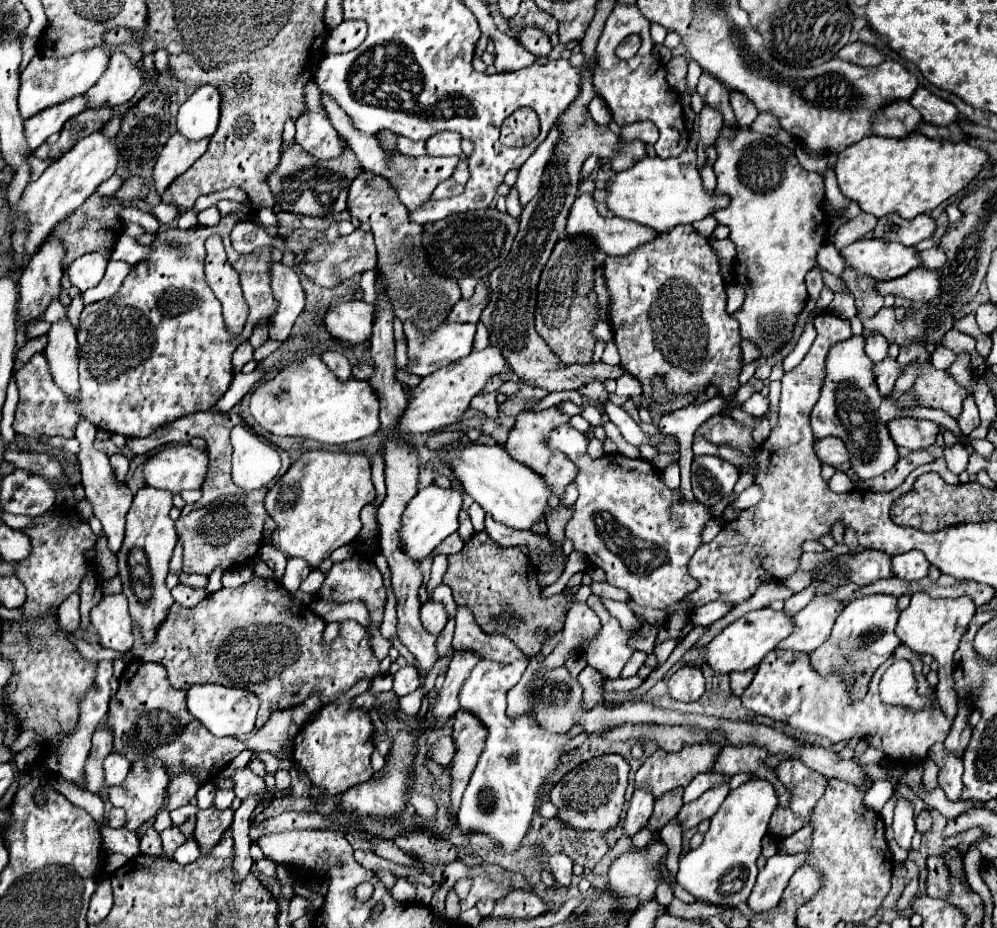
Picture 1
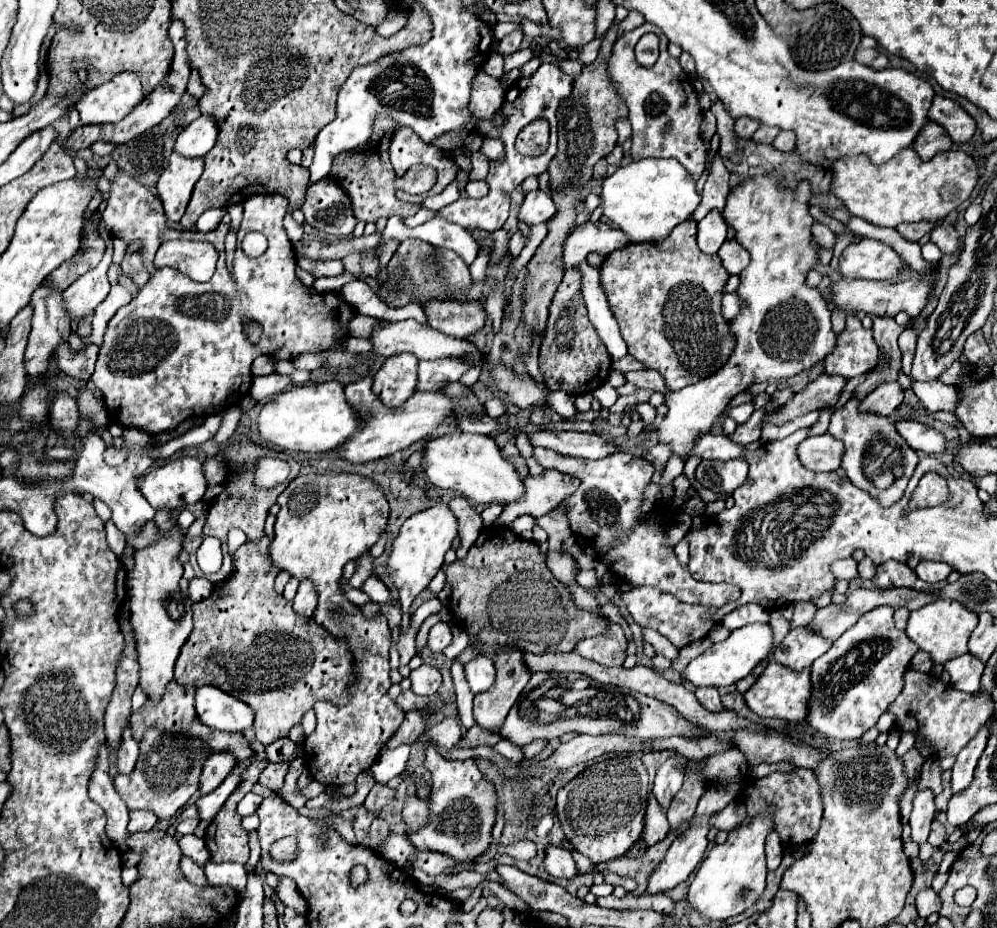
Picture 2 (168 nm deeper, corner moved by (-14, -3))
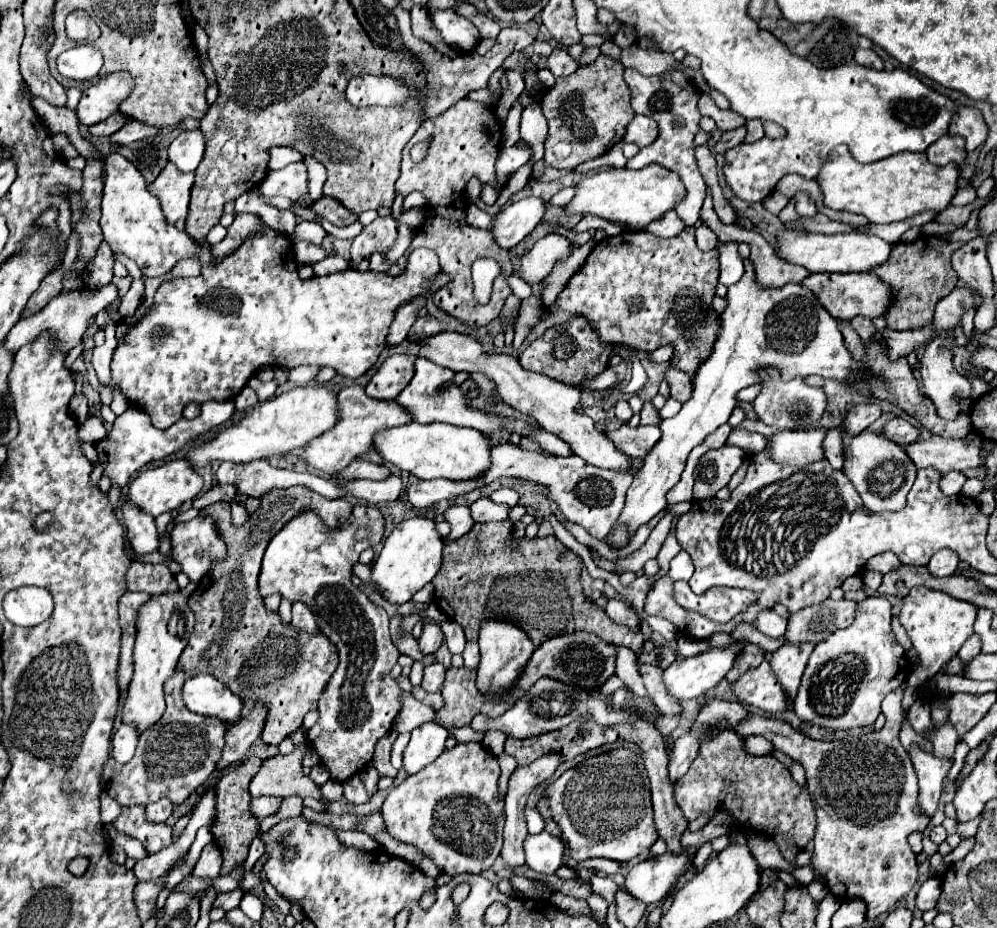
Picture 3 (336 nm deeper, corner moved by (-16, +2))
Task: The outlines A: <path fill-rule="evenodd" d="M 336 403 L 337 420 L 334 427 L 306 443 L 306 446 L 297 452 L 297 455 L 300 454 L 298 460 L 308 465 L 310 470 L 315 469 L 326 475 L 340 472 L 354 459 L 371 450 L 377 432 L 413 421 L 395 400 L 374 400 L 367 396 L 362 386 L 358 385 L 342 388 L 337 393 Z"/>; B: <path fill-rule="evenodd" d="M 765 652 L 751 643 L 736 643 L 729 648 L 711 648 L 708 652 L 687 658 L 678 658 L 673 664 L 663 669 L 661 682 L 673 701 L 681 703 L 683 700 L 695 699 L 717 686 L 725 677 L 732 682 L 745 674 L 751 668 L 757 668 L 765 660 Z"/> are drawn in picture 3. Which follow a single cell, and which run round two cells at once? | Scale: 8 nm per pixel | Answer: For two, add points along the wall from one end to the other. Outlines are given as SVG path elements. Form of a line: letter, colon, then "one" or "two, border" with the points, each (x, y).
A: one
B: two, border (745, 643), (735, 655), (733, 664), (725, 674), (725, 677)

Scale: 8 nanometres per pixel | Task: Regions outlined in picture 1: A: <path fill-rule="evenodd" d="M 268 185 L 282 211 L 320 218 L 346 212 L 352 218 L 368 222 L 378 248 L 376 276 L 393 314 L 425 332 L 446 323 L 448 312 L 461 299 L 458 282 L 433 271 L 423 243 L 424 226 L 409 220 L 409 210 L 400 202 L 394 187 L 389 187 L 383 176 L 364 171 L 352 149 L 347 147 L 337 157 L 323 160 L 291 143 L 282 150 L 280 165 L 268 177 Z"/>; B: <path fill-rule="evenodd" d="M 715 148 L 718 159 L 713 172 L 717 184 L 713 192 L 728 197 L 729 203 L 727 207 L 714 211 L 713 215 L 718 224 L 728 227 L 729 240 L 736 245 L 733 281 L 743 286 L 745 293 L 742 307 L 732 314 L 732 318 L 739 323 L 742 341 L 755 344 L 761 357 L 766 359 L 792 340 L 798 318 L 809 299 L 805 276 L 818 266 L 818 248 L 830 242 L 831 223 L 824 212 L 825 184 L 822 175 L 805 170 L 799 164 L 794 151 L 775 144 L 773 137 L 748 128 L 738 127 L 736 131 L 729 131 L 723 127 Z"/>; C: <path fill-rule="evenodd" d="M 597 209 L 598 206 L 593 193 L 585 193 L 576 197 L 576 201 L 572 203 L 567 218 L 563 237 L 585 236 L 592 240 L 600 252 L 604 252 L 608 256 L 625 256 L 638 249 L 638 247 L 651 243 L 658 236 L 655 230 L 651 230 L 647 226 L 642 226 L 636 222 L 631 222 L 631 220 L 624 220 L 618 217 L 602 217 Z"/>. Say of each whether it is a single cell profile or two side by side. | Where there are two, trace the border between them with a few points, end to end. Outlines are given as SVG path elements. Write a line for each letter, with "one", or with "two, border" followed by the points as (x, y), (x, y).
A: two, border (362, 170), (349, 183), (346, 196), (346, 211)
B: one
C: one

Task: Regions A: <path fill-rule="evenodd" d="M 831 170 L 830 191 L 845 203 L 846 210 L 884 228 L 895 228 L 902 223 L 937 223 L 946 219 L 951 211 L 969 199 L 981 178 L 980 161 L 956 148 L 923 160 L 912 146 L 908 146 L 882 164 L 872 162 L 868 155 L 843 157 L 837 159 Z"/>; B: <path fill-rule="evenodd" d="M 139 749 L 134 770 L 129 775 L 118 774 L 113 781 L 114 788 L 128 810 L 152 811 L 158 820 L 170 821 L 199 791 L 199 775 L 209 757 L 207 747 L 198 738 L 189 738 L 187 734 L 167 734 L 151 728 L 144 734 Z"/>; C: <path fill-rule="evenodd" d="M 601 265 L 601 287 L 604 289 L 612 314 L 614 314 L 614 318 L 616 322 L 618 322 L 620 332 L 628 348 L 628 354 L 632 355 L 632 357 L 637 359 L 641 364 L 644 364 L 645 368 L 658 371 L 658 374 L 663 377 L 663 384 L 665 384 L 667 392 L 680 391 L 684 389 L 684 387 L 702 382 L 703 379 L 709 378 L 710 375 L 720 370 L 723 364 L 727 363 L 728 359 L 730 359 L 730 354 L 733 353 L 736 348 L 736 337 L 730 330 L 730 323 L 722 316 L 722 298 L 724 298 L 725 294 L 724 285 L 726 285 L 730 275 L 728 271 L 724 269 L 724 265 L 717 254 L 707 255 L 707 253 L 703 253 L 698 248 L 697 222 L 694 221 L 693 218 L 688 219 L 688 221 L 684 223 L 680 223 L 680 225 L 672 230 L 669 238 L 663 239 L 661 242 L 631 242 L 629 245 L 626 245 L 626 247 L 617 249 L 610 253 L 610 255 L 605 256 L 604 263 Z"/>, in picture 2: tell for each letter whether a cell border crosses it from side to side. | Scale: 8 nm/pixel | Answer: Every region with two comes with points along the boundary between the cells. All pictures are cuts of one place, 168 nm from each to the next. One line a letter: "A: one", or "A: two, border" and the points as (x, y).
A: one
B: one
C: one

